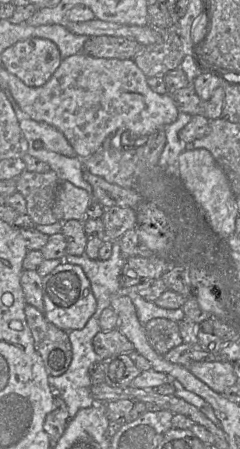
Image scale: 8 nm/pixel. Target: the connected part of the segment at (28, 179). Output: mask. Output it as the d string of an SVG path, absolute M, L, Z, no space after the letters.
M25 170L16 178L16 188L26 200L27 215L35 225L50 225L58 220L53 213L53 203L60 184L57 174L53 170L44 173Z

